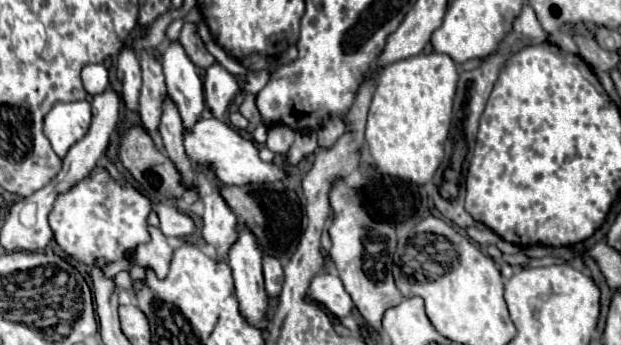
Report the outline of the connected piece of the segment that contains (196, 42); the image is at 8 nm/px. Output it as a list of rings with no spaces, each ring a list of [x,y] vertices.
[[[189,21],[183,23],[181,33],[179,33],[179,41],[185,47],[187,55],[191,57],[191,61],[195,65],[199,65],[201,69],[209,69],[215,63],[215,57],[205,49],[205,45],[203,45],[197,31],[197,26],[194,23],[189,23]]]

